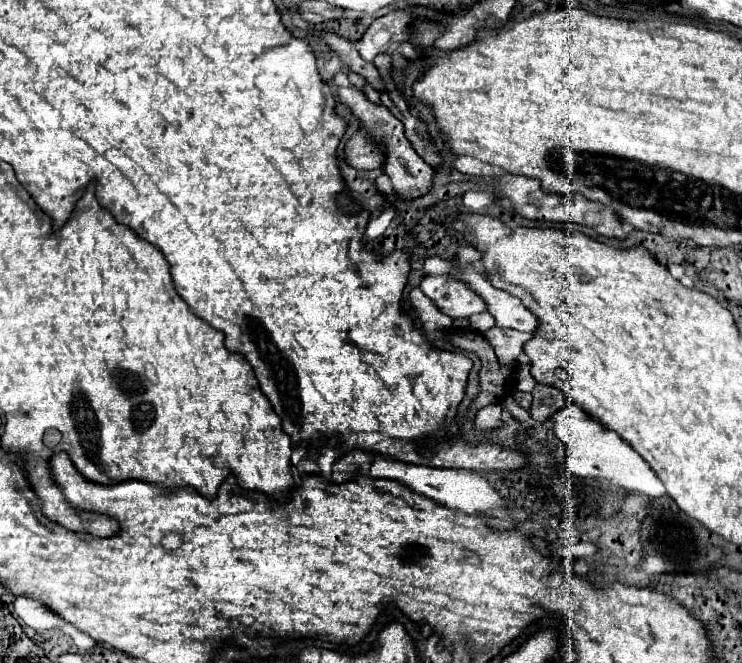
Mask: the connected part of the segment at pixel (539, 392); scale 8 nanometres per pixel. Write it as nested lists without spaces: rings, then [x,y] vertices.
[[[536,385],[532,389],[532,409],[530,415],[534,421],[544,423],[550,415],[554,415],[558,409],[564,407],[564,395],[562,391],[550,387],[550,385]]]

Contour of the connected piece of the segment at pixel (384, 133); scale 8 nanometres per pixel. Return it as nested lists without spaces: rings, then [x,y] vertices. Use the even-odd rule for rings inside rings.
[[[340,87],[338,89],[338,97],[340,101],[352,109],[352,113],[360,119],[362,129],[366,129],[374,139],[380,141],[380,145],[386,151],[386,163],[384,163],[384,173],[390,177],[394,191],[404,197],[404,199],[418,199],[424,197],[430,189],[432,189],[432,177],[434,177],[434,169],[424,163],[424,159],[412,151],[410,141],[404,137],[402,133],[402,123],[398,123],[398,119],[394,119],[394,115],[384,107],[384,105],[374,105],[368,99],[364,99],[364,93],[360,89],[350,89],[350,87]]]

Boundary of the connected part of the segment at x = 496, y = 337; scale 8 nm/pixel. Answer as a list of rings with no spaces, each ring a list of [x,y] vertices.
[[[492,327],[482,333],[482,337],[488,339],[492,349],[496,351],[496,357],[502,365],[510,365],[512,361],[518,359],[522,353],[522,345],[532,337],[530,333],[520,333],[514,329],[502,329],[502,327]]]

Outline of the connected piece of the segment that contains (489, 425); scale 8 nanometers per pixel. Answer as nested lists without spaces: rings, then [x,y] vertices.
[[[488,405],[476,413],[476,427],[478,429],[494,429],[500,421],[500,405]]]

